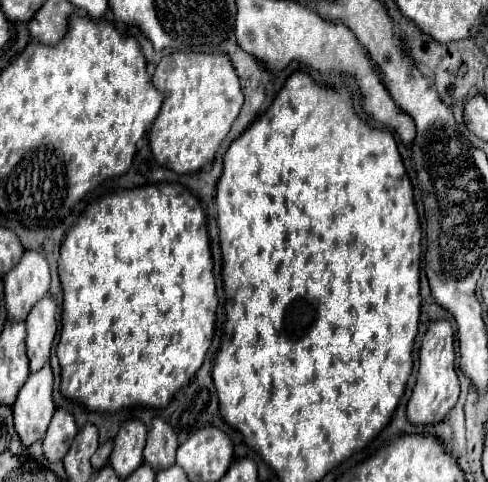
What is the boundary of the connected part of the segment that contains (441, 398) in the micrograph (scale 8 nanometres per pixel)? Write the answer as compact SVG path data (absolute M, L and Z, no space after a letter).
M446 319L432 321L422 345L420 345L420 369L418 369L418 379L412 391L412 397L408 401L408 419L412 423L438 423L442 421L450 409L454 407L458 395L460 395L460 381L454 369L454 329Z

